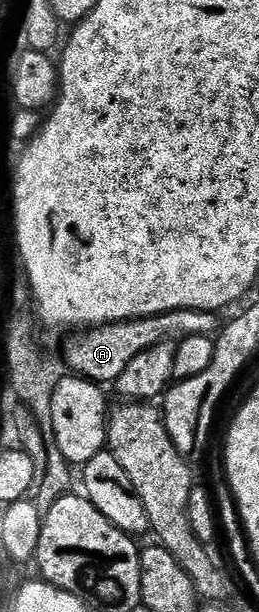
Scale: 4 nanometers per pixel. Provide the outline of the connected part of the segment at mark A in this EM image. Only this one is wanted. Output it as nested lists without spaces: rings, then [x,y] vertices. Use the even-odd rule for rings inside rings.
[[[173,309],[171,313],[158,313],[155,317],[139,317],[137,321],[115,321],[113,325],[96,325],[85,331],[74,331],[66,341],[64,358],[75,374],[95,383],[113,383],[144,351],[161,341],[183,337],[208,337],[220,329],[219,314],[208,309]]]

